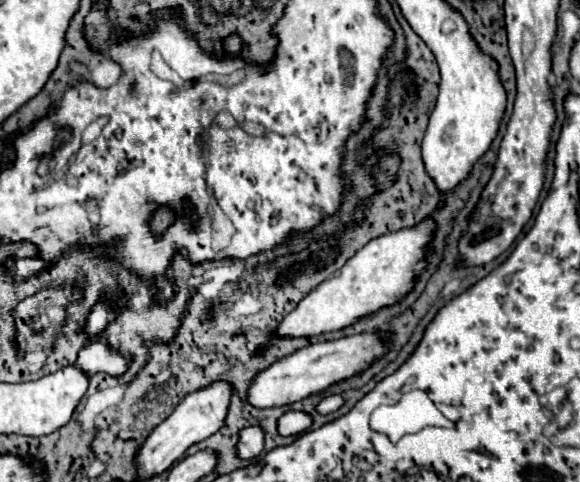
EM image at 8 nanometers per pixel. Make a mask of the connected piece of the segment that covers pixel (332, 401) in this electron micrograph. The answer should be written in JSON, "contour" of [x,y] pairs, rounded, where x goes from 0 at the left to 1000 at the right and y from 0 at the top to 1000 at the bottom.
{"contour":[[[597,817],[562,822],[562,826],[555,826],[555,830],[545,838],[545,855],[548,855],[548,859],[569,859],[569,855],[583,851],[583,846],[593,838],[593,826],[597,826]]]}

